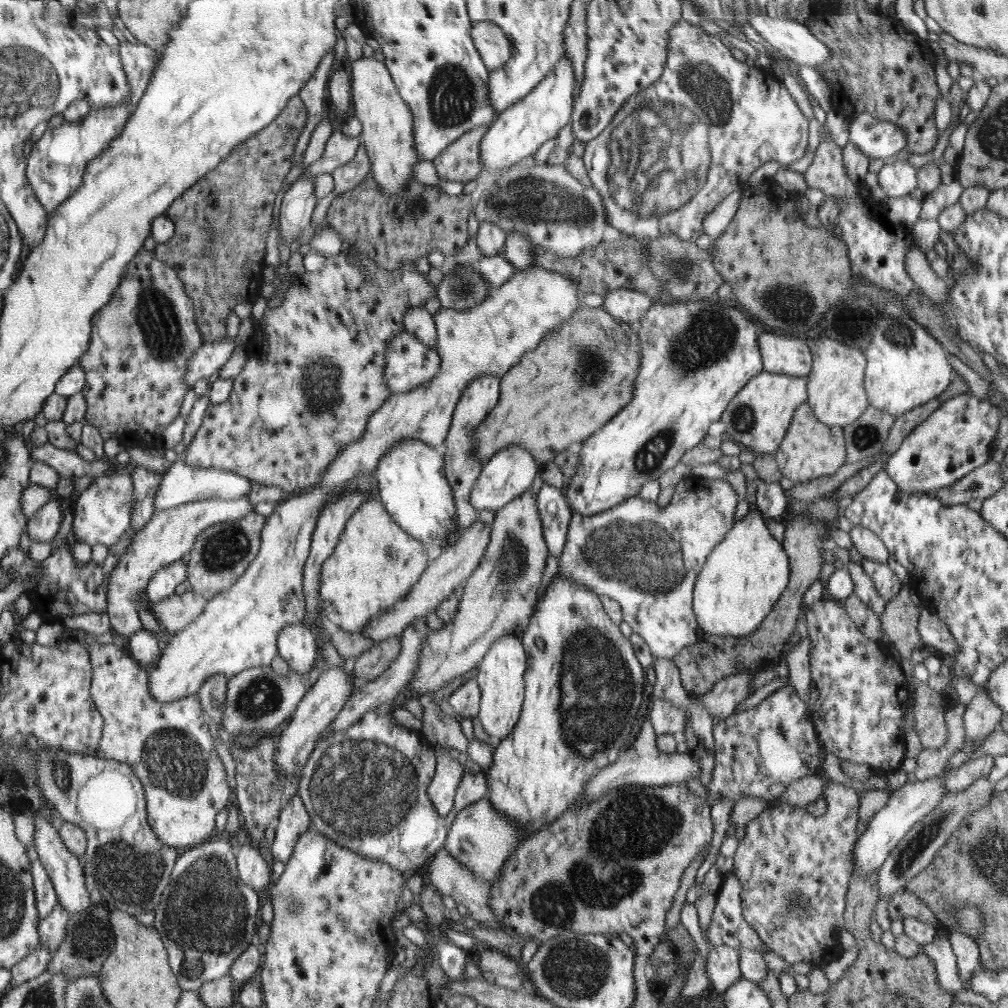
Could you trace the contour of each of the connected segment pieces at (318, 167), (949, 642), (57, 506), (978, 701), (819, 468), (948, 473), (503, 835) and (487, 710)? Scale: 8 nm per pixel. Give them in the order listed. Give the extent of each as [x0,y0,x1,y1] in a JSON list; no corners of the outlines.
[[300,131,361,175],[918,607,958,656],[27,490,62,542],[964,682,1002,742],[774,402,846,484],[885,393,1002,494],[444,796,526,885],[476,632,528,743]]

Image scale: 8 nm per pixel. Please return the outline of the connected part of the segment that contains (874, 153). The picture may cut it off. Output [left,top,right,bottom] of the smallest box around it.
[849,113,906,162]

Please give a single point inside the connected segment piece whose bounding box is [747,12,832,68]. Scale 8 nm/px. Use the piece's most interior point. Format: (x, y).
(793, 40)

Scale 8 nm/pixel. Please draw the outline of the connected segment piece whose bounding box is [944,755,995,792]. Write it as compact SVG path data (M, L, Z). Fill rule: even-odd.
M982 755L977 759L968 761L952 771L948 771L948 775L944 777L944 786L948 791L961 791L970 788L974 780L978 777L987 777L991 773L994 766L994 756Z

